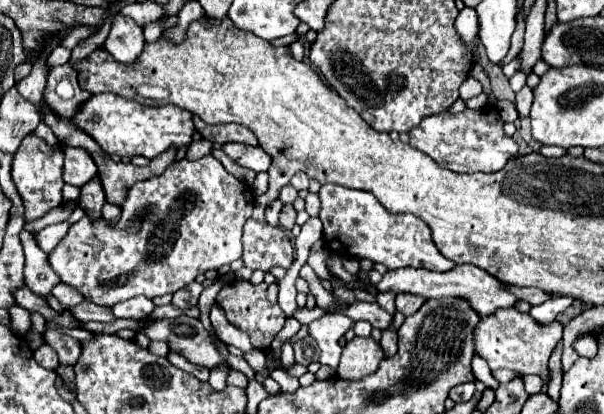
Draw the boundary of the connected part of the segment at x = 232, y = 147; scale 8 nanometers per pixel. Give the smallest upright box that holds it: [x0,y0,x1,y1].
[223,143,271,171]

